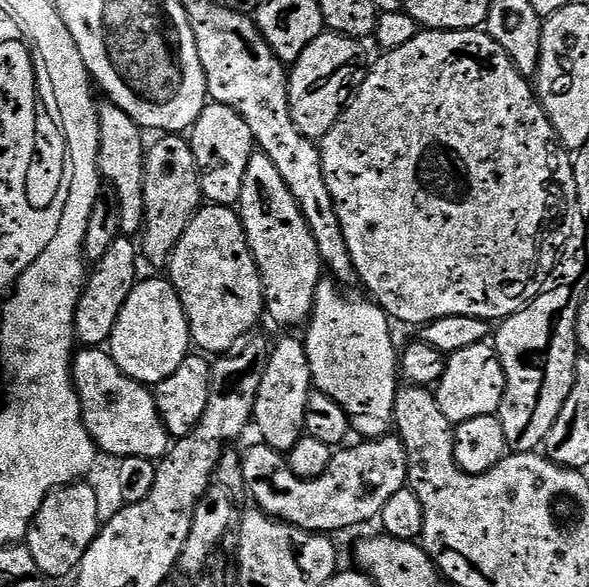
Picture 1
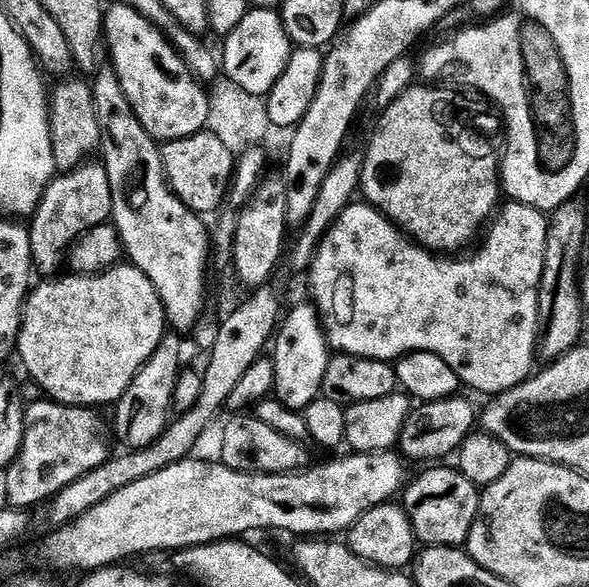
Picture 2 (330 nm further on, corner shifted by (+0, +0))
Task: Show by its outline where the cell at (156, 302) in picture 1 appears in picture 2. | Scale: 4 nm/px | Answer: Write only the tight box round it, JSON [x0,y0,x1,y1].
[18,266,166,405]

